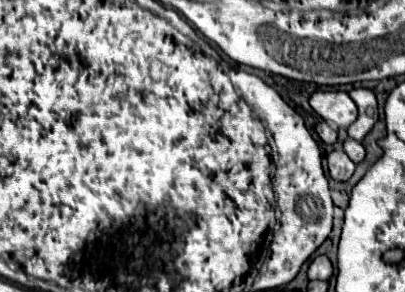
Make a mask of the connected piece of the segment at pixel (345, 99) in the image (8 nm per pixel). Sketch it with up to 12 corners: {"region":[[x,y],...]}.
{"region":[[342,90],[310,96],[314,112],[332,128],[348,128],[356,104]]}

